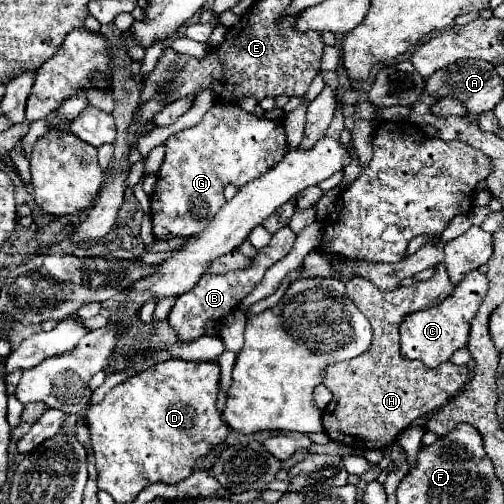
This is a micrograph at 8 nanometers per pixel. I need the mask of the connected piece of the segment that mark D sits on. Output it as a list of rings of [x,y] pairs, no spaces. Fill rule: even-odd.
[[[170,359],[156,367],[142,371],[106,393],[104,401],[88,409],[86,423],[90,427],[92,451],[98,469],[98,489],[112,495],[116,503],[128,503],[138,497],[142,489],[152,483],[178,483],[192,473],[196,459],[204,457],[210,449],[224,443],[228,427],[222,423],[216,409],[220,385],[220,365],[210,361],[184,361]]]

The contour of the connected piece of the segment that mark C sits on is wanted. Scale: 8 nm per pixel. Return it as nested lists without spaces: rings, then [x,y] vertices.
[[[476,269],[476,271],[466,273],[462,283],[458,283],[454,287],[452,295],[446,297],[442,303],[426,309],[426,311],[410,313],[400,325],[402,355],[406,359],[418,359],[424,365],[428,365],[430,369],[438,367],[440,363],[446,363],[456,349],[466,347],[468,333],[470,333],[470,321],[476,315],[480,303],[484,301],[486,291],[488,291],[488,279],[484,273],[480,273]]]

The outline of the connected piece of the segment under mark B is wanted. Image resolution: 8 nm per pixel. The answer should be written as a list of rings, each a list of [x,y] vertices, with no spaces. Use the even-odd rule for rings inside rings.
[[[282,227],[270,241],[268,247],[260,249],[256,259],[252,261],[252,265],[248,269],[242,269],[242,271],[230,271],[230,273],[224,273],[224,275],[212,275],[212,273],[206,273],[192,291],[188,291],[186,295],[180,295],[174,303],[174,307],[170,309],[170,315],[168,315],[168,325],[176,331],[176,337],[178,337],[178,343],[190,343],[198,337],[204,335],[204,327],[206,327],[206,321],[222,321],[226,319],[234,309],[236,305],[260,283],[260,279],[264,277],[266,269],[272,267],[276,261],[280,261],[284,255],[288,255],[288,251],[292,249],[294,245],[294,231],[290,227]]]

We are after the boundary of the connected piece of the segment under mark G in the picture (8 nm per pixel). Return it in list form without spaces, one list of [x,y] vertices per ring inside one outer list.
[[[214,103],[212,109],[204,115],[204,119],[184,131],[174,133],[166,141],[166,157],[158,171],[158,183],[150,197],[150,217],[152,217],[152,233],[160,241],[168,241],[172,237],[190,237],[198,235],[206,225],[214,219],[218,209],[224,205],[224,187],[228,183],[242,187],[248,181],[264,175],[270,171],[278,161],[284,159],[286,147],[286,133],[278,121],[260,119],[254,113],[240,109],[236,103]]]

